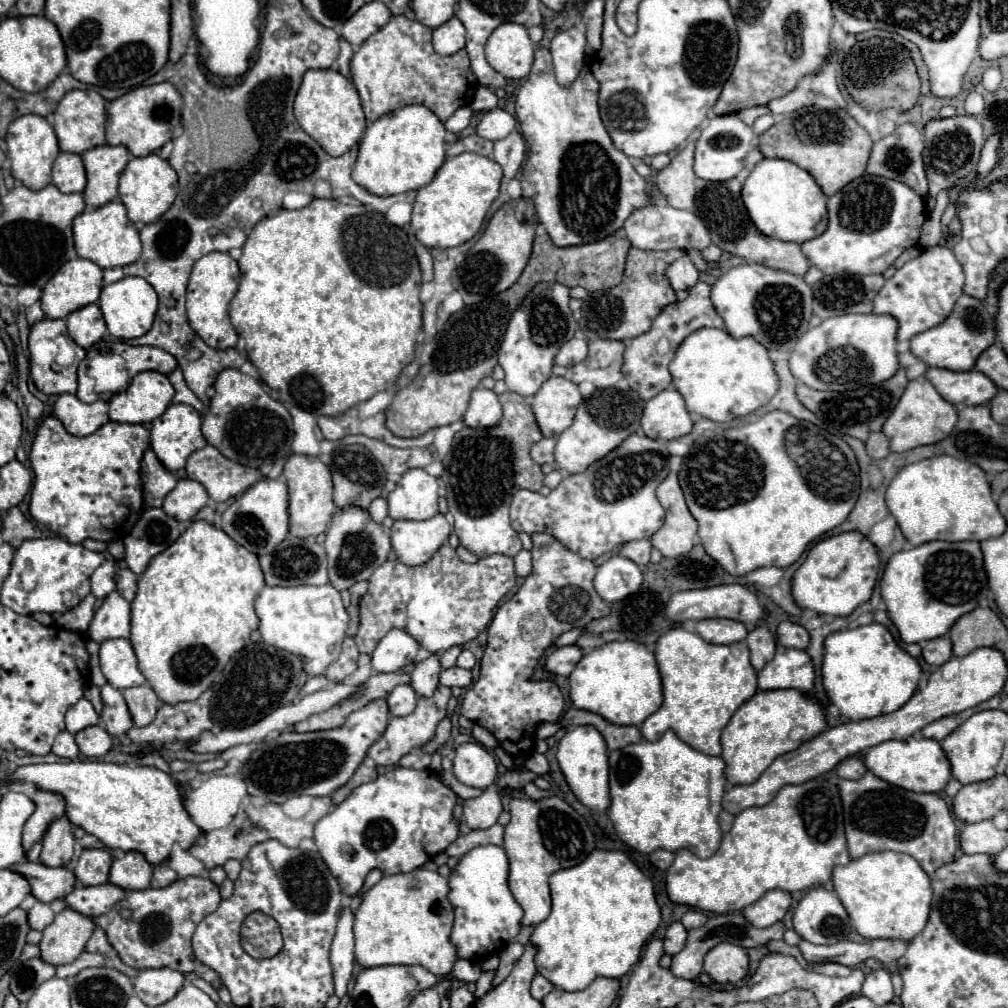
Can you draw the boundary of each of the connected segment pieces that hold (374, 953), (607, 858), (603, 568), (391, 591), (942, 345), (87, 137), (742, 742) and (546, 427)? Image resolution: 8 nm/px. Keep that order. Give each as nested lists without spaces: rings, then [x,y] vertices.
[[[424,868],[386,876],[376,882],[362,894],[362,902],[354,912],[356,962],[362,968],[384,964],[420,964],[436,976],[448,974],[456,962],[456,948],[448,940],[454,912],[446,894],[448,880],[438,872]]]
[[[594,850],[582,864],[558,870],[548,880],[551,892],[551,914],[540,922],[530,944],[536,948],[536,970],[556,988],[566,992],[584,990],[594,978],[622,978],[638,962],[644,944],[660,924],[660,908],[654,898],[654,888],[648,876],[624,854],[614,850]]]
[[[612,556],[598,566],[594,576],[594,588],[604,602],[620,602],[636,592],[642,584],[640,568],[622,556]]]
[[[444,544],[420,566],[386,560],[372,572],[368,592],[360,600],[360,626],[354,640],[360,652],[372,654],[388,630],[402,628],[430,652],[462,646],[490,624],[498,602],[514,584],[514,560],[504,554],[484,556],[476,564],[466,564],[456,556],[454,548]]]
[[[962,294],[956,304],[954,310],[950,312],[950,316],[940,322],[934,328],[928,328],[926,332],[916,334],[910,340],[910,352],[920,358],[926,366],[936,366],[936,368],[946,368],[946,370],[954,370],[954,372],[964,372],[964,370],[972,370],[976,364],[976,358],[990,348],[996,342],[996,320],[994,316],[988,314],[986,306],[968,294]]]
[[[72,90],[68,92],[54,110],[54,132],[62,152],[82,154],[88,148],[104,146],[104,124],[106,124],[106,100],[96,90]]]
[[[776,690],[776,692],[756,692],[748,702],[744,702],[728,726],[722,730],[722,760],[726,762],[724,776],[736,784],[752,784],[760,774],[782,754],[796,750],[802,742],[812,740],[826,728],[824,712],[814,696],[802,696],[796,690]]]
[[[550,376],[532,396],[532,412],[542,430],[542,436],[556,438],[574,420],[576,408],[582,402],[578,386],[566,378]]]

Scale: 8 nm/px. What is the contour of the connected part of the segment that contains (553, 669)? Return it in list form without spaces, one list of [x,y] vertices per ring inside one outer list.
[[[564,646],[564,648],[556,648],[544,662],[544,668],[550,674],[556,676],[568,676],[572,672],[572,668],[576,666],[576,662],[580,660],[582,650],[578,646]]]

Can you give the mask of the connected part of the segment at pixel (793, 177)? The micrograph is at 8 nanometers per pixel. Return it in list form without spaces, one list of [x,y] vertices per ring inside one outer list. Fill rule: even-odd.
[[[760,160],[742,184],[742,200],[748,216],[752,216],[752,222],[764,236],[802,244],[820,236],[822,228],[826,228],[826,194],[806,170],[790,160]]]

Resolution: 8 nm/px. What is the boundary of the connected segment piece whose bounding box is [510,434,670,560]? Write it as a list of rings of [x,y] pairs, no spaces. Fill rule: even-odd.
[[[632,434],[582,474],[566,476],[550,496],[530,490],[516,492],[510,506],[512,528],[526,534],[546,530],[586,560],[618,552],[626,542],[650,538],[664,524],[664,508],[656,498],[656,488],[668,474],[668,456],[664,440]]]

